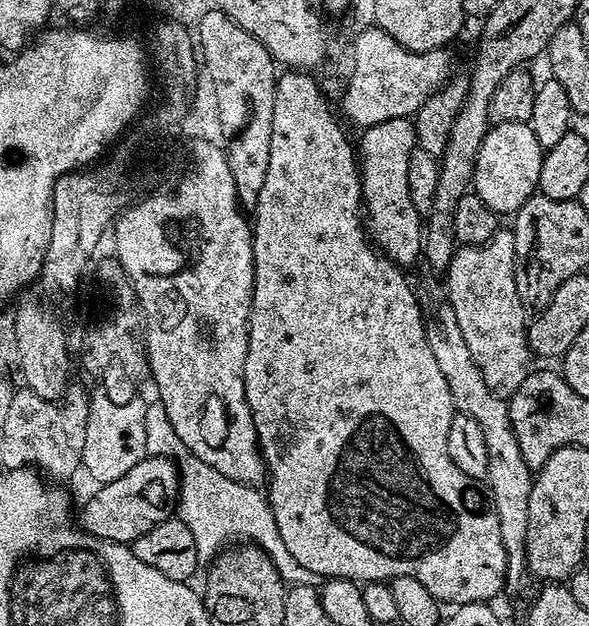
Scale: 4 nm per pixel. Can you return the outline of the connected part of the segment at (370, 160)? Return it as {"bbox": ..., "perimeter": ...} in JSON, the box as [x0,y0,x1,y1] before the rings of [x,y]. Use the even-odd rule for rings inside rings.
{"bbox":[358,118,422,267],"perimeter":[[[409,118],[386,119],[386,123],[369,125],[363,130],[358,141],[358,164],[360,166],[360,188],[366,202],[366,232],[373,245],[390,260],[401,267],[409,267],[422,253],[422,214],[414,207],[410,199],[408,168],[410,155],[418,148],[415,124]]]}

